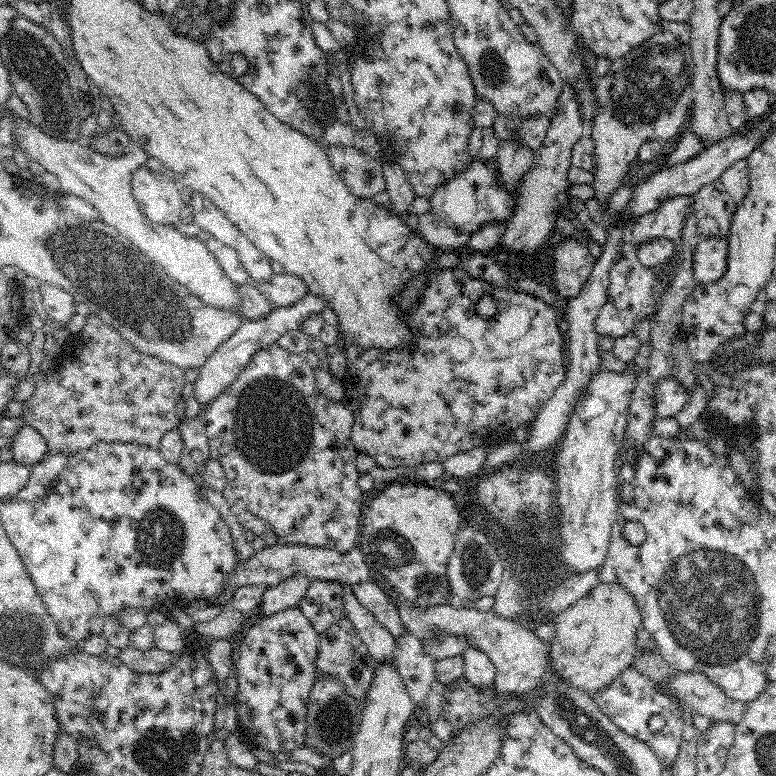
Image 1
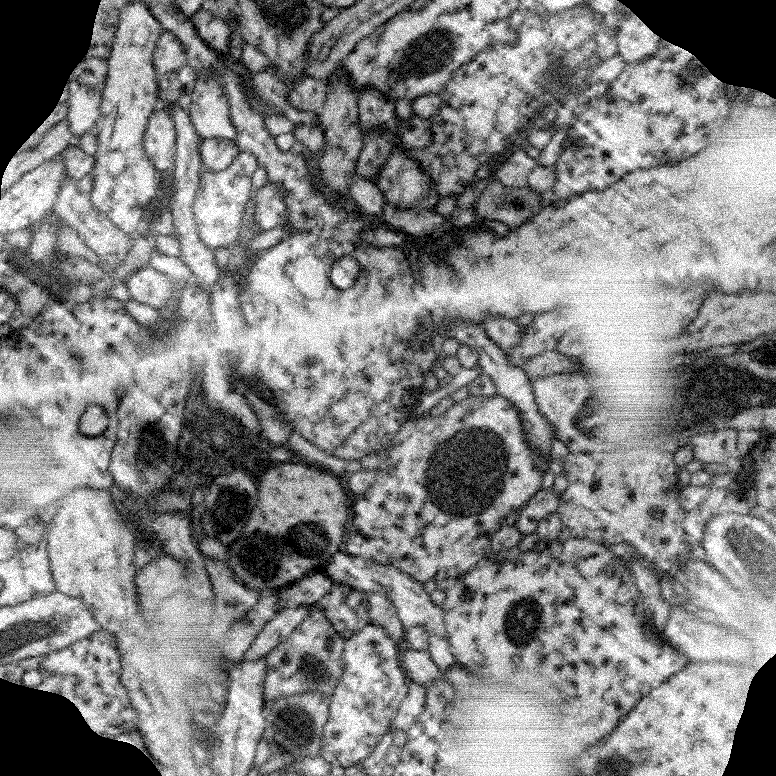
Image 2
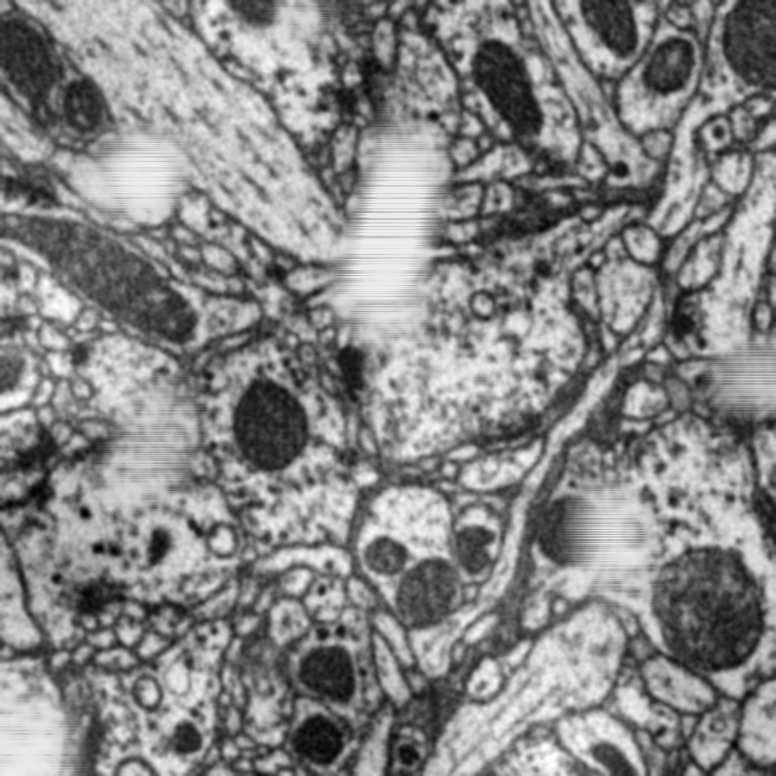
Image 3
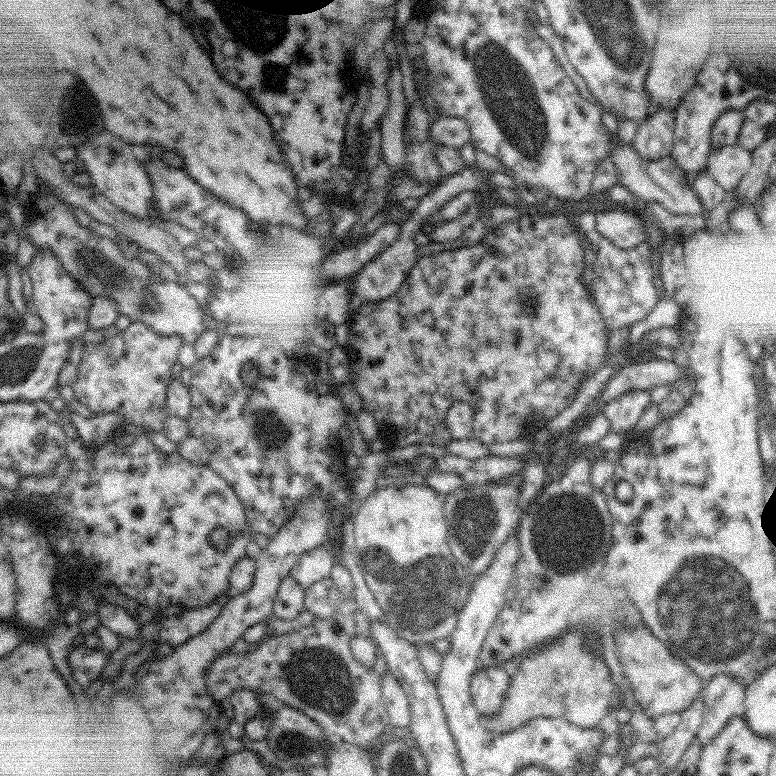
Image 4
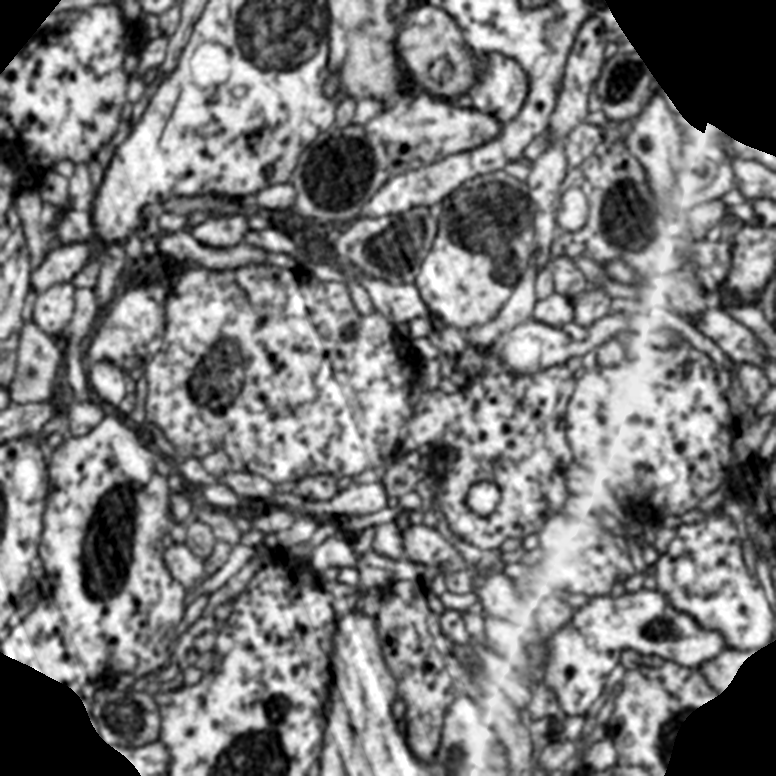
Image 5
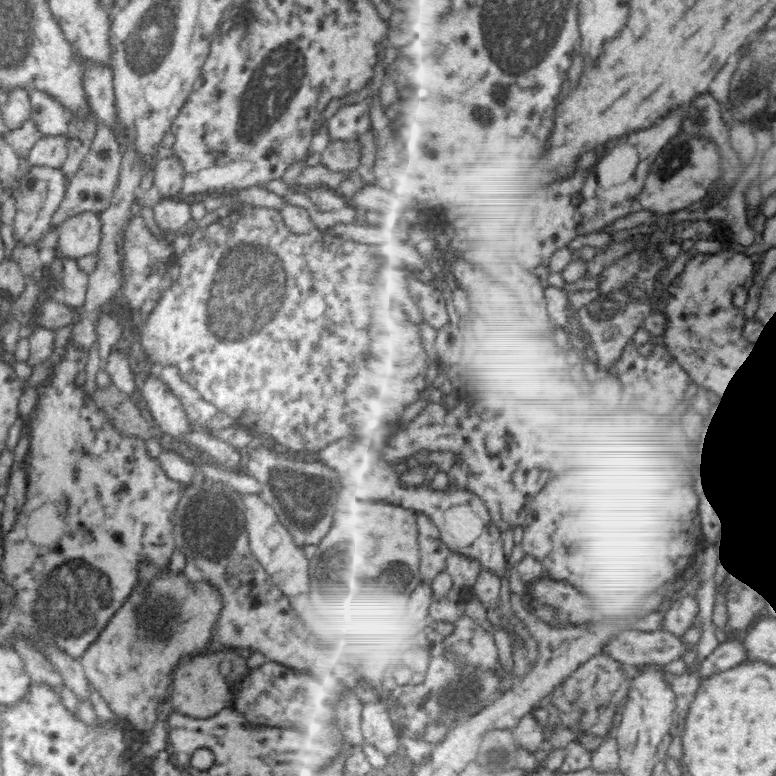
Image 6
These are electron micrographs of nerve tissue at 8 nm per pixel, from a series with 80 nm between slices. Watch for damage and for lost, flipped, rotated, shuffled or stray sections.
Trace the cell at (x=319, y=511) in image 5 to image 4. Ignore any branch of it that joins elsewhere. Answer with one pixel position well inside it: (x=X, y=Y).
(x=333, y=301)

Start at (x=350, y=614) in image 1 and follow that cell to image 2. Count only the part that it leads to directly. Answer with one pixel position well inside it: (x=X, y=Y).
(x=281, y=624)

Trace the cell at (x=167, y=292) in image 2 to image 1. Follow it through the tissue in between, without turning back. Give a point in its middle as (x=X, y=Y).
(x=672, y=396)

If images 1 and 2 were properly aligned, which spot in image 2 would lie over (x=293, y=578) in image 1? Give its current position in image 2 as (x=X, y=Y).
(x=385, y=602)

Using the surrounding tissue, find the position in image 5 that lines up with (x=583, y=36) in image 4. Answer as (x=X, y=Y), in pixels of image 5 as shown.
(x=10, y=547)

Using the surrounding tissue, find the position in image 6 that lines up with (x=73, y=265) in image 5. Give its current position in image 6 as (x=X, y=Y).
(x=63, y=284)

